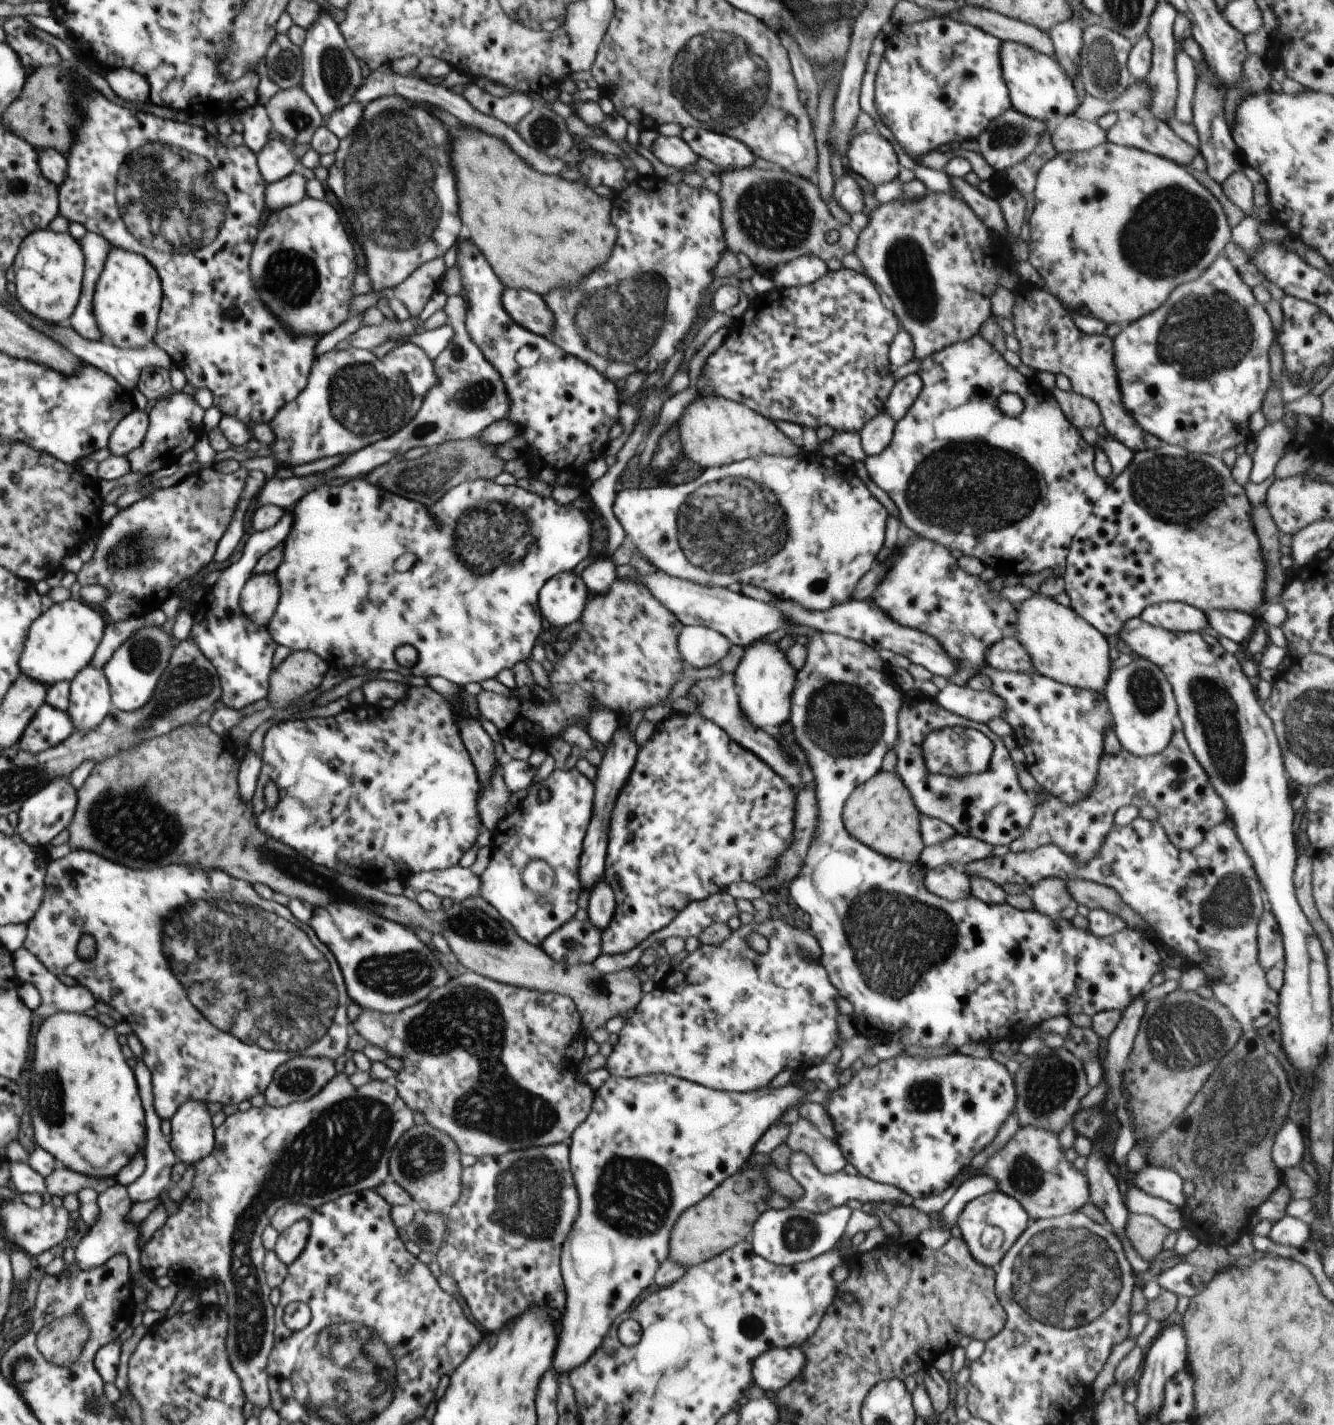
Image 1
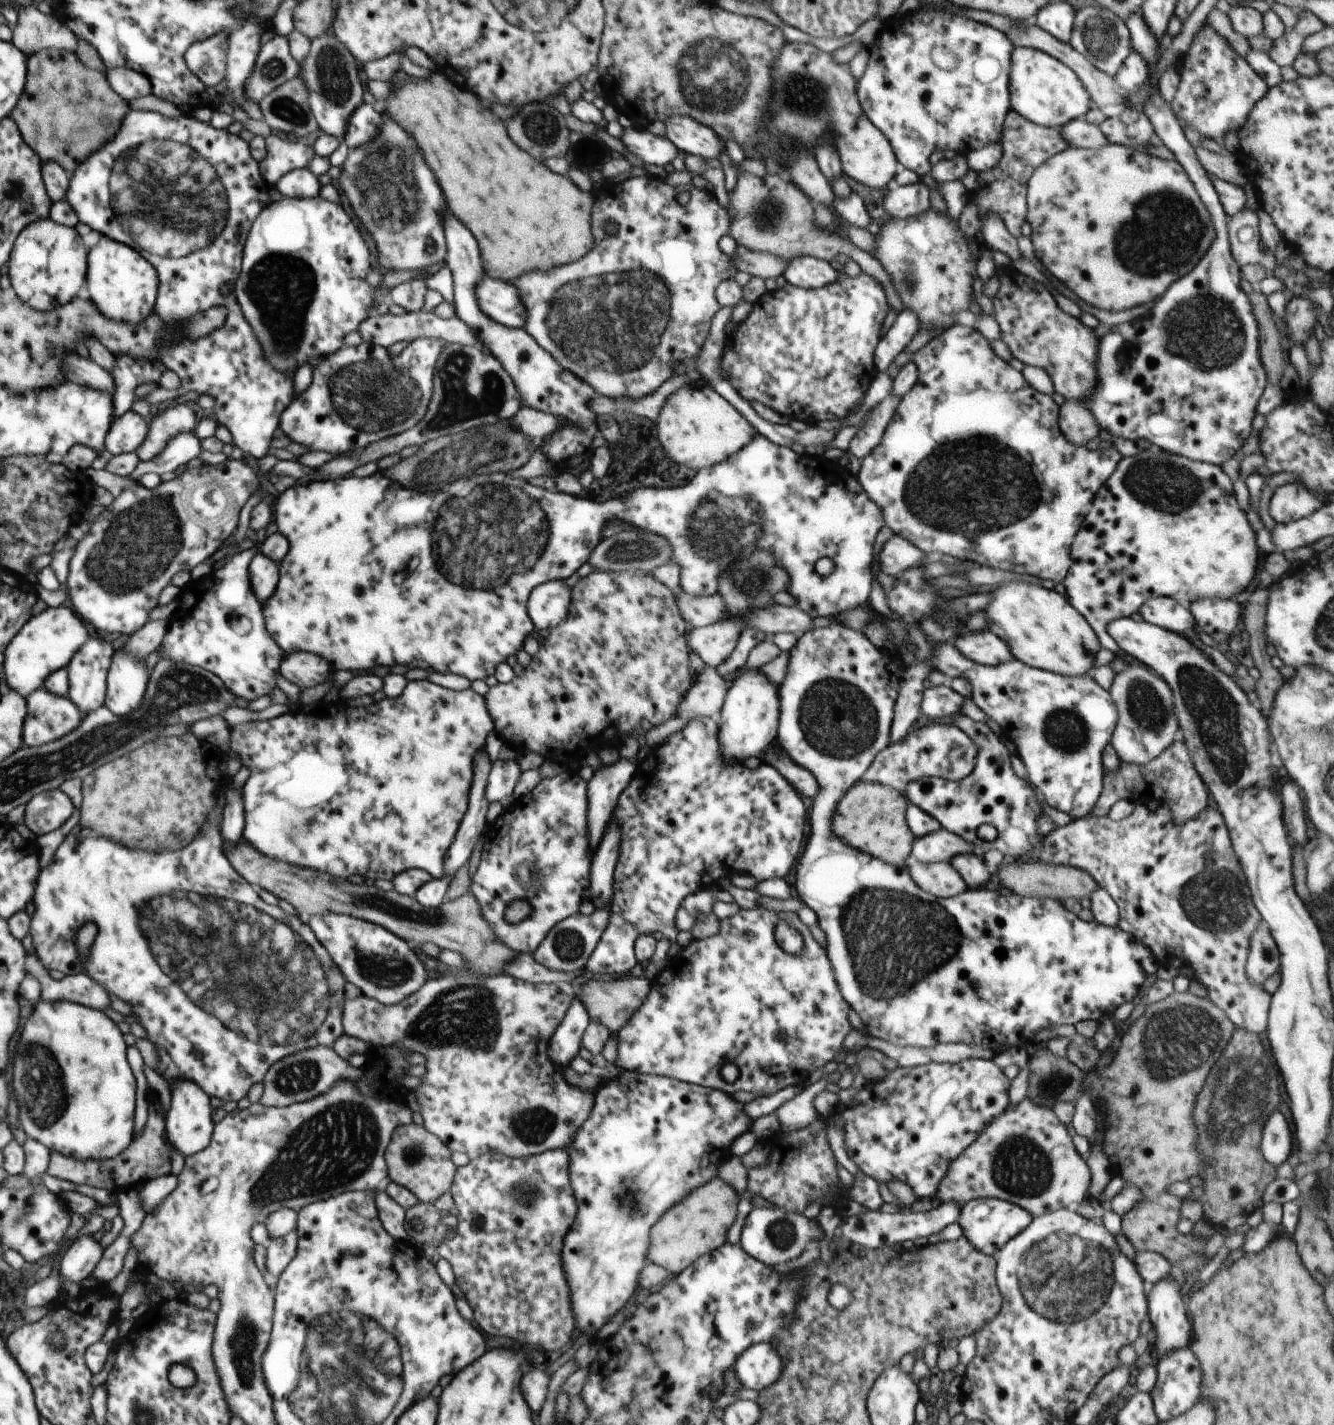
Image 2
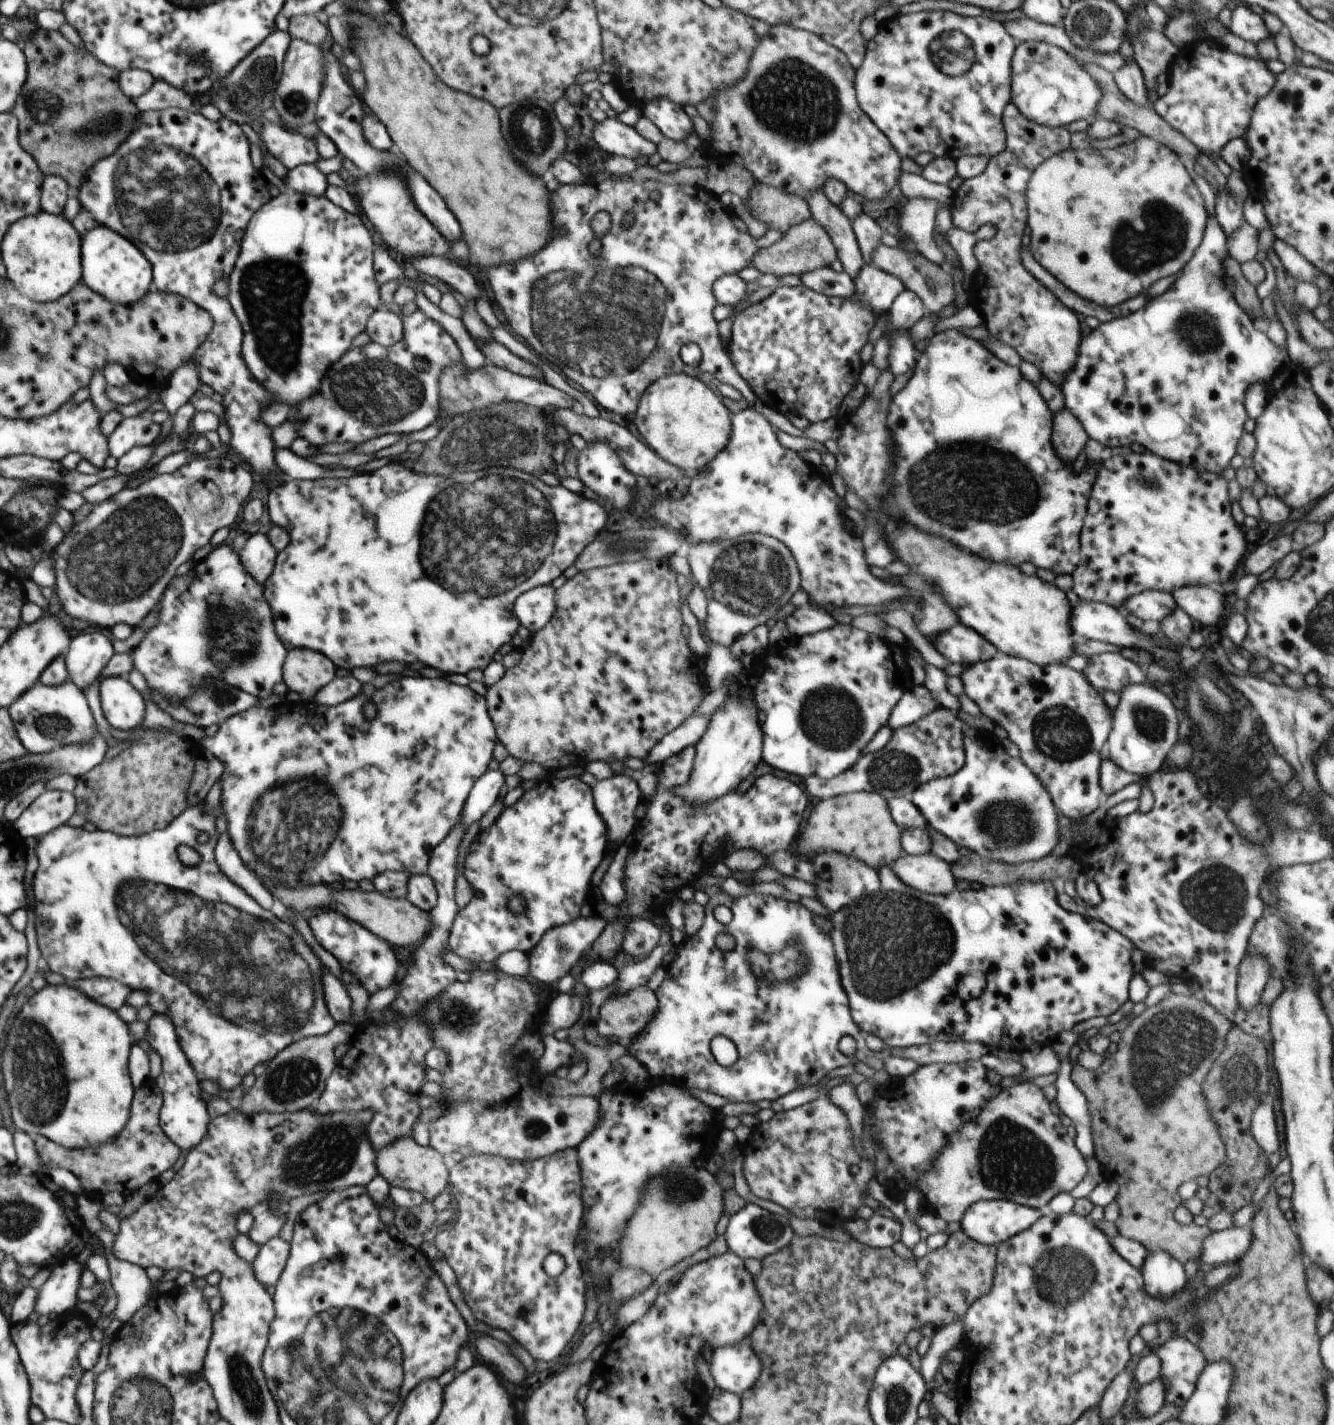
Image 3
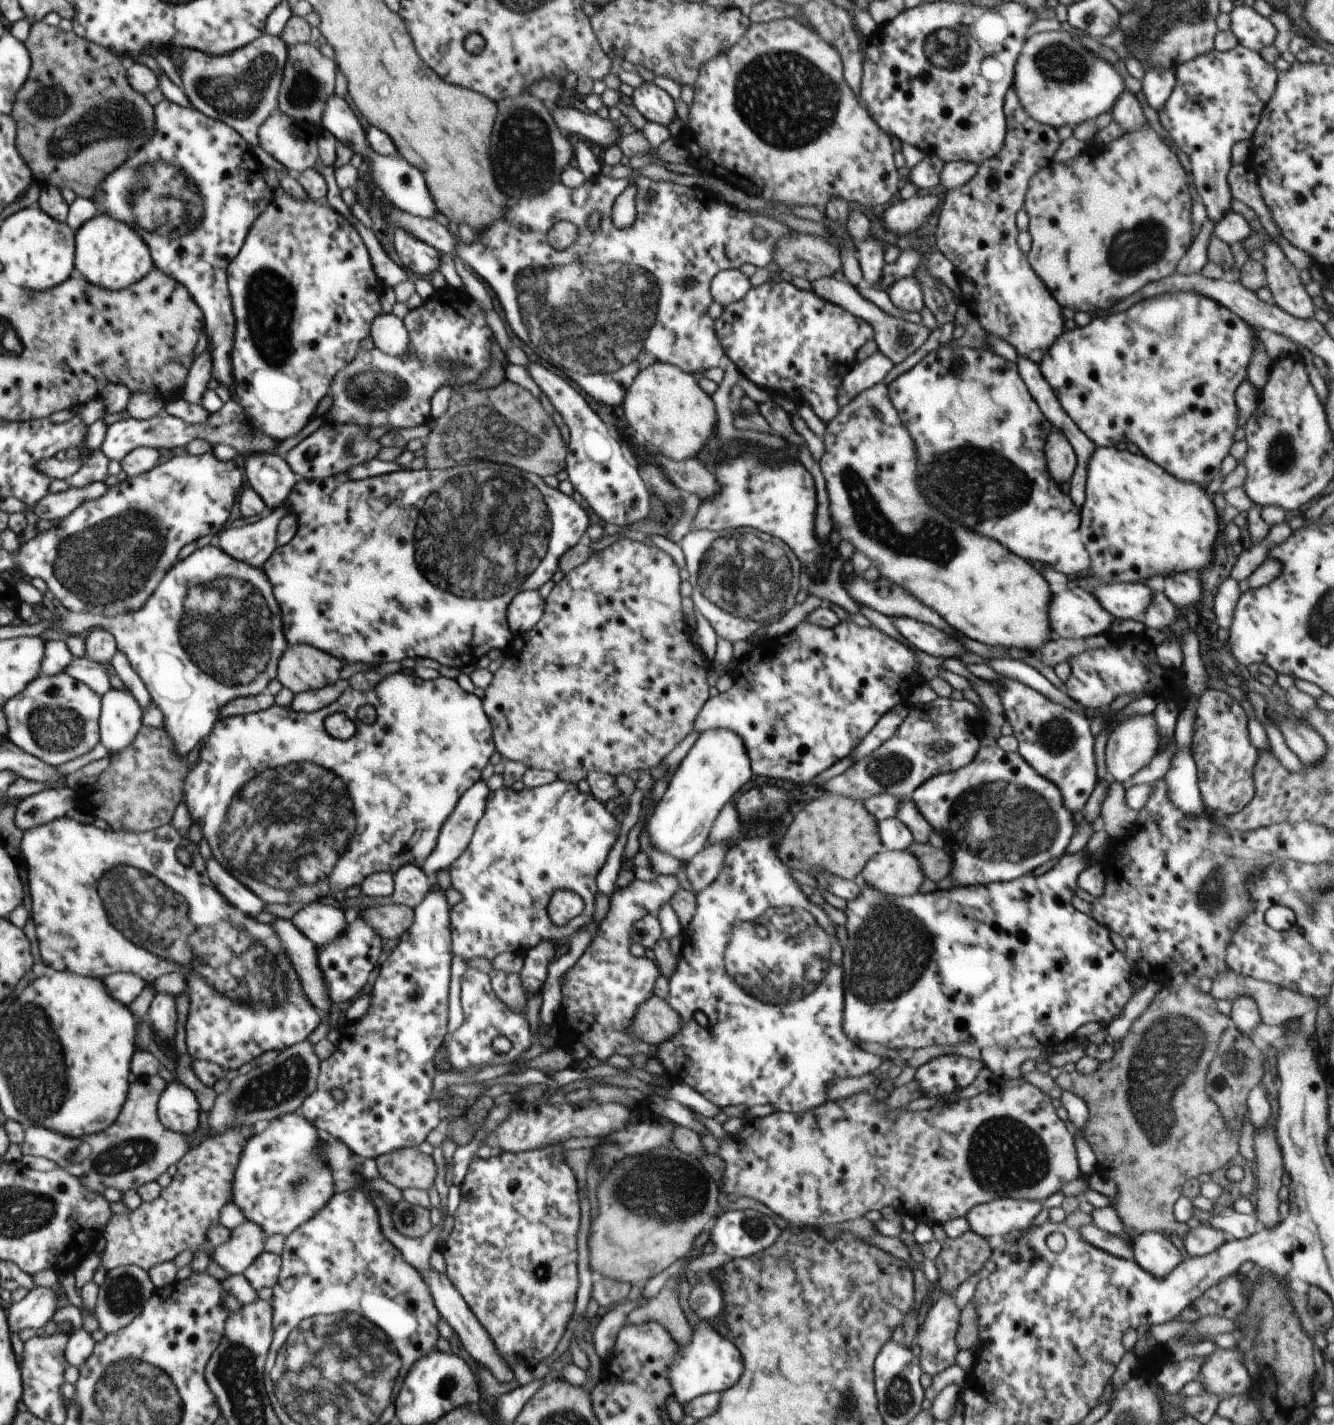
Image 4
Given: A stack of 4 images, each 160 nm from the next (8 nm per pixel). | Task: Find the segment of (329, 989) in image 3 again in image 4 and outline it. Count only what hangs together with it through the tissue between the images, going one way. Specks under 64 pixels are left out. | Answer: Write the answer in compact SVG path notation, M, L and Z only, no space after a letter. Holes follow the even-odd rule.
M277 917L270 926L280 938L284 956L292 962L298 982L310 1003L318 1010L331 1014L333 1004L326 992L326 980L320 974L322 970L318 966L317 947L292 924L291 920Z

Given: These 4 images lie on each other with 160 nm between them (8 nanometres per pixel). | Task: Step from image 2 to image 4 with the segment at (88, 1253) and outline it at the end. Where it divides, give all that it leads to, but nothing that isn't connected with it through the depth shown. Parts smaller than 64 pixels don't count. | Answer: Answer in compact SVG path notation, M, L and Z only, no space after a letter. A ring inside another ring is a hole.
M36 1287L20 1301L8 1305L10 1333L26 1328L38 1330L44 1327L56 1313L58 1294L50 1288Z

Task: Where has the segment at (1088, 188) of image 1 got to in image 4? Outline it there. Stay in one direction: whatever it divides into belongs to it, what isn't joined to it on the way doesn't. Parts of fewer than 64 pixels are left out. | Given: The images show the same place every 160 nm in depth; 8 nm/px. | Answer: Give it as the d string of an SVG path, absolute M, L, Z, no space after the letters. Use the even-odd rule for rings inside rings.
M1142 128L1134 132L1124 133L1121 138L1110 142L1108 145L1091 146L1090 149L1083 151L1077 158L1068 160L1068 162L1056 163L1051 161L1048 166L1040 170L1030 180L1024 204L1030 217L1028 231L1032 236L1032 248L1026 254L1027 261L1062 309L1069 308L1075 313L1085 312L1093 317L1098 316L1114 308L1118 302L1138 293L1138 290L1141 290L1146 284L1157 282L1177 273L1180 258L1186 254L1194 240L1191 218L1193 200L1190 190L1188 190L1186 175L1187 173L1180 164L1178 156L1170 150L1162 138L1152 128Z

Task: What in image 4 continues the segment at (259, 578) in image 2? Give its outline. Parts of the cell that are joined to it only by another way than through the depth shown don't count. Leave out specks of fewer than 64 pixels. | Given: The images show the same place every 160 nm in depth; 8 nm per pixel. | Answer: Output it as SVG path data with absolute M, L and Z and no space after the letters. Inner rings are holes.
M281 505L257 522L240 528L224 528L218 534L218 546L233 559L263 568L278 546L278 524L286 514L290 512Z

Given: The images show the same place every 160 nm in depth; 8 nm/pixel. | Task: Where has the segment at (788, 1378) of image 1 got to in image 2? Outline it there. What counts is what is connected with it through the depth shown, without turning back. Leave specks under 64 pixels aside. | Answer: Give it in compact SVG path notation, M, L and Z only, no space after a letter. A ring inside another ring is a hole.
M758 1343L747 1348L733 1368L743 1388L761 1391L781 1377L783 1360L770 1343Z

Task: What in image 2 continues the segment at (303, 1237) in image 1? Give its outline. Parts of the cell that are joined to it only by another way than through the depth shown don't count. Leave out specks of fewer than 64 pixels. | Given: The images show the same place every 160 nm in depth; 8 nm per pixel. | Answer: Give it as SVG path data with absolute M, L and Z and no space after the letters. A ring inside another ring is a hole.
M296 1230L271 1240L266 1249L266 1268L272 1276L280 1276L293 1261L298 1250L299 1236Z

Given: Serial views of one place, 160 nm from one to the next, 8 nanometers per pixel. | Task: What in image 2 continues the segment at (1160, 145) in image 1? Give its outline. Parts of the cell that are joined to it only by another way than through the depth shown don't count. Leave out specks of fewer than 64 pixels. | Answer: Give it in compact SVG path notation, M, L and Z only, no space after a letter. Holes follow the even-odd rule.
M1127 108L1122 114L1108 117L1099 124L1110 143L1126 145L1148 153L1147 146L1155 128L1149 116L1142 110Z

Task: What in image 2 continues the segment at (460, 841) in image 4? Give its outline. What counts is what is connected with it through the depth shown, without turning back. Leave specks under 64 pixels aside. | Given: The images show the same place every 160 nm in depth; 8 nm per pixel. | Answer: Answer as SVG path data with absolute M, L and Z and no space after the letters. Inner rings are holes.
M496 760L491 766L485 790L486 798L491 802L511 803L514 786L520 778L520 765L517 760Z

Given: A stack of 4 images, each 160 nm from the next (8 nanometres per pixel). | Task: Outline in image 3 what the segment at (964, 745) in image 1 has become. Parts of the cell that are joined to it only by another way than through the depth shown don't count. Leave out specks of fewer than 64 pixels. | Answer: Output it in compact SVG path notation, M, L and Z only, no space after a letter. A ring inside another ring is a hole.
M938 708L920 720L895 730L892 738L882 750L862 755L859 761L846 772L840 773L831 779L823 779L816 775L804 778L806 790L808 790L808 794L811 797L818 798L820 801L838 795L862 791L880 793L886 800L894 797L911 797L913 790L916 790L922 783L935 778L953 775L964 766L965 748L959 734L964 725L963 721L955 718L954 712L950 713L949 709Z

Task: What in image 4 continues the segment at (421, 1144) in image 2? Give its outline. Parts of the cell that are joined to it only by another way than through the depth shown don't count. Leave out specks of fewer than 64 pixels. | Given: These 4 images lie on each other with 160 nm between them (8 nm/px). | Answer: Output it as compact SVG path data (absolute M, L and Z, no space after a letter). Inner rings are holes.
M418 1147L382 1154L376 1165L379 1177L401 1191L410 1188L429 1191L434 1186L436 1164L432 1156L423 1154Z

